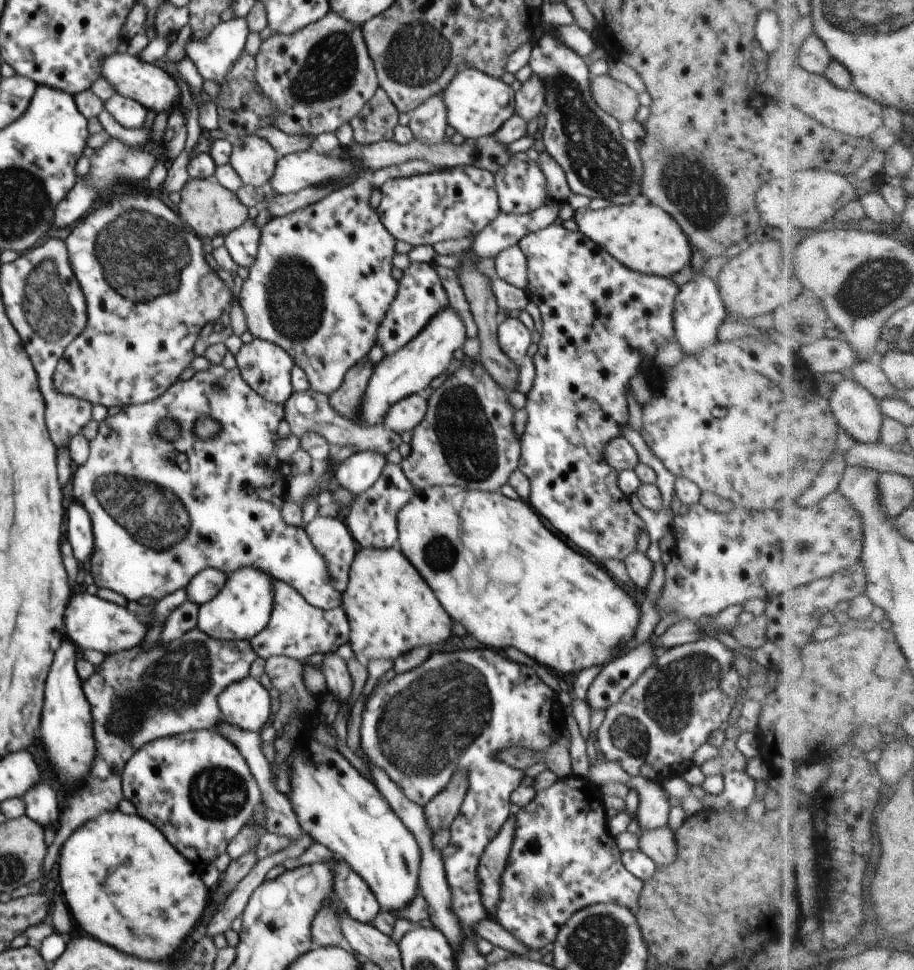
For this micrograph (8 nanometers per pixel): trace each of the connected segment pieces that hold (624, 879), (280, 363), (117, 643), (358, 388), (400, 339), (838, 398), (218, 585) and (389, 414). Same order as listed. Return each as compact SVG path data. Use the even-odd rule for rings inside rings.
M572 774L566 778L558 778L548 789L539 790L530 804L527 804L521 809L515 808L514 811L517 816L517 829L506 868L502 873L500 902L497 906L497 912L494 918L502 925L504 930L510 932L510 934L512 934L515 939L518 939L527 949L540 950L540 948L544 948L544 946L546 947L550 943L553 943L556 940L561 926L565 925L566 921L568 921L574 913L590 905L595 905L596 903L616 903L621 907L629 908L633 912L636 911L639 907L639 896L641 895L641 890L645 882L636 878L632 873L629 873L623 865L621 859L622 852L618 849L615 837L610 834L609 828L607 827L608 819L606 817L606 808L602 803L602 797L598 793L598 788Z
M255 338L252 342L244 343L234 356L242 378L255 393L262 395L262 398L267 401L279 405L283 405L286 399L290 398L294 392L291 372L295 364L293 358L281 346L264 339Z
M82 592L76 596L72 594L68 608L66 608L64 622L65 638L74 642L78 649L100 650L105 655L142 644L148 630L141 617L129 612L126 607L116 605L88 592Z
M364 357L346 373L338 390L330 392L329 403L343 416L354 420L360 416L362 399L375 365Z
M411 262L410 267L403 271L404 276L398 281L397 297L378 327L376 345L381 345L386 355L397 351L417 337L421 330L429 324L431 318L436 317L438 313L449 306L448 295L442 286L441 278L438 276L434 264Z
M854 378L853 380L843 380L837 384L831 403L834 412L841 422L842 431L848 431L860 443L878 444L881 443L883 430L887 415L880 400L867 386Z
M212 567L201 570L188 583L187 598L198 606L208 602L224 588L227 577L225 572Z
M419 394L403 398L387 410L383 425L398 434L413 431L425 417L427 400Z

